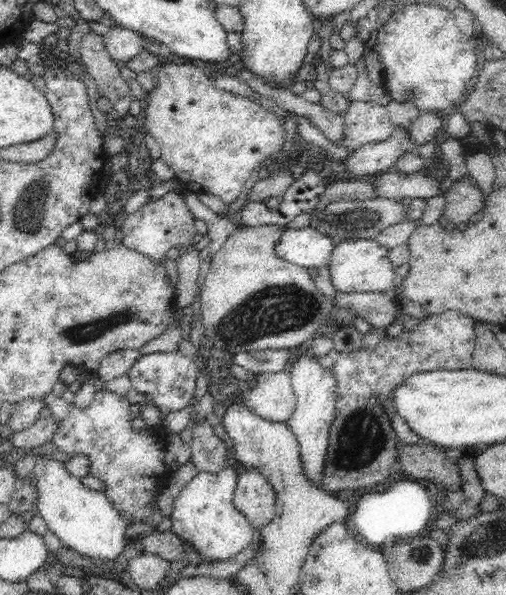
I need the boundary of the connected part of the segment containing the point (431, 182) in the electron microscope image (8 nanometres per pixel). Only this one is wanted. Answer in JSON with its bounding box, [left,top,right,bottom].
[372,169,440,201]

